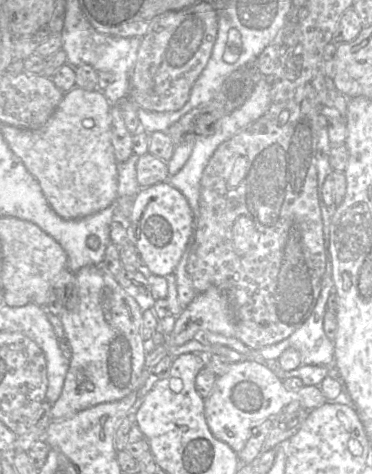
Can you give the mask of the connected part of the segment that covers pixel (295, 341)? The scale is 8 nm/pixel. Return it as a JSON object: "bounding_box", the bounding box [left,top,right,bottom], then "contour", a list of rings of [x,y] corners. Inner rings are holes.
{"bounding_box":[253,192,334,367],"contour":[[[320,192],[319,205],[323,222],[324,248],[326,254],[326,270],[324,274],[323,286],[320,295],[310,316],[289,337],[278,343],[264,346],[259,350],[253,350],[255,354],[258,354],[258,356],[262,361],[277,360],[286,349],[293,348],[297,350],[300,354],[301,365],[318,365],[325,367],[331,367],[334,365],[333,364],[334,342],[325,335],[323,328],[324,314],[327,310],[327,299],[334,288],[332,279],[332,259],[329,249],[330,248],[329,229],[334,208],[329,208],[325,205],[321,192]]]}

